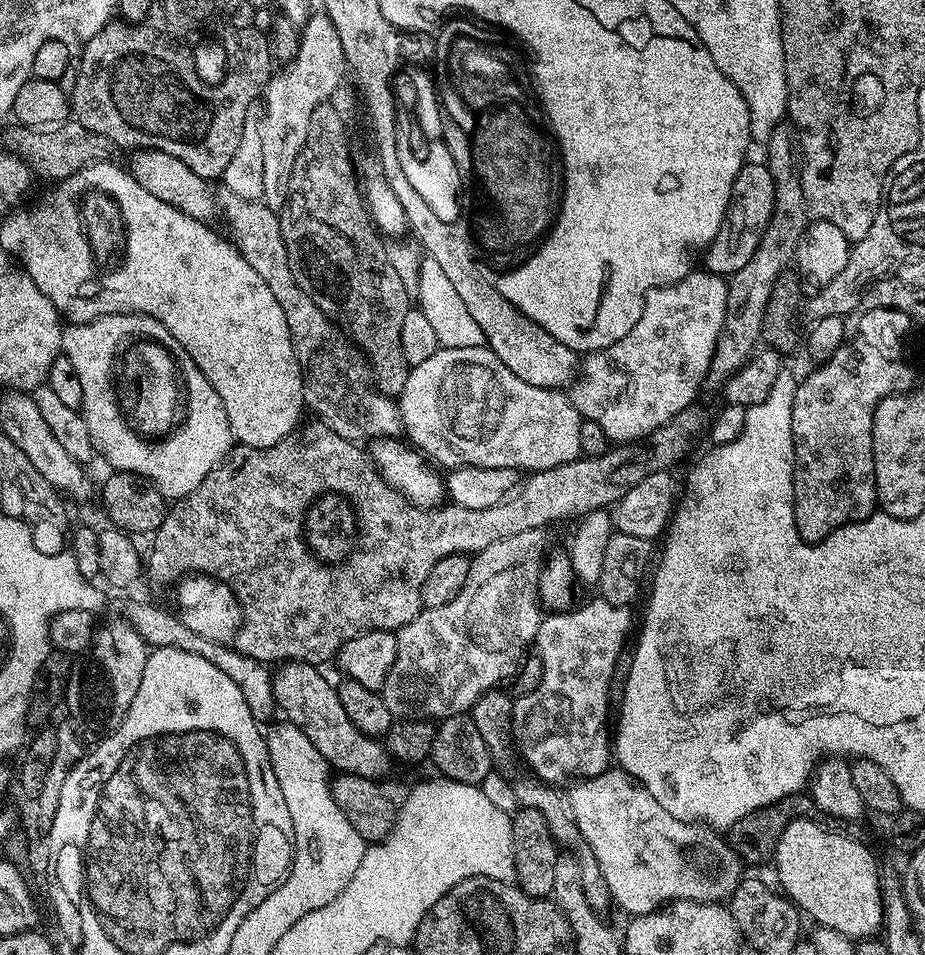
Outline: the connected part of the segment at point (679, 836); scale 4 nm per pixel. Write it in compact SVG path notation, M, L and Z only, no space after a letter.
M609 770L597 776L577 779L572 786L566 792L567 811L576 822L580 840L594 854L594 858L598 858L611 901L628 912L629 917L645 916L673 900L718 904L733 896L741 880L745 879L746 865L740 853L725 837L725 841L720 837L723 835L717 829L703 822L674 818L674 814L670 814L670 810L666 810L654 794L636 783L627 772Z

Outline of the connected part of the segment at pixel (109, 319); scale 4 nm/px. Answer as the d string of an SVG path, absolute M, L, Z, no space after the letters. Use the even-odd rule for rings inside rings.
M139 314L103 316L85 324L69 323L62 334L62 349L82 381L81 409L93 449L104 455L109 469L133 472L146 478L169 502L181 500L193 492L206 474L228 459L234 447L225 397L207 383L203 385L204 392L194 392L192 384L201 383L204 375L190 354L181 351L172 356L172 348L176 347L174 334L170 334L162 322ZM170 456L178 461L170 465Z

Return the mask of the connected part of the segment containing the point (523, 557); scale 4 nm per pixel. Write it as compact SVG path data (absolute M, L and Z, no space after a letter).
M542 528L522 530L522 534L510 534L510 538L502 538L502 542L494 542L494 546L486 546L486 550L475 553L471 557L472 565L470 566L470 574L466 578L466 586L462 586L462 590L458 590L458 598L446 602L446 606L424 608L416 615L414 622L410 622L407 626L396 632L398 654L382 689L386 706L390 706L390 714L394 718L399 718L401 721L426 720L429 722L439 722L445 720L448 716L462 716L471 713L474 702L478 702L478 698L482 698L482 694L493 691L499 685L496 684L499 680L505 679L504 681L507 681L513 675L518 661L533 647L536 635L538 634L538 626L542 619L540 571L546 563L546 551L544 552L544 547L548 544L548 534Z

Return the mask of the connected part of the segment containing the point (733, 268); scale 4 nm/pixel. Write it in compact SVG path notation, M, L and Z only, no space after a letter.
M745 163L744 169L740 171L732 187L732 197L722 226L714 242L702 257L703 267L714 275L725 278L730 278L735 272L742 270L742 266L746 266L746 262L754 258L754 250L758 250L775 208L774 178L767 163Z

